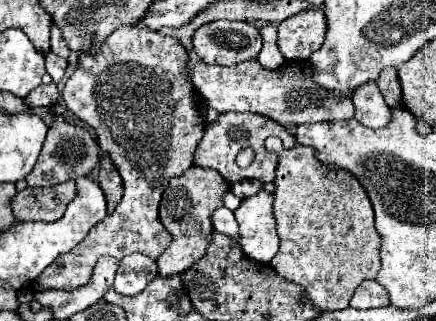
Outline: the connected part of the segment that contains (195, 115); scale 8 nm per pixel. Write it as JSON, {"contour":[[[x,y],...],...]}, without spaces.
{"contour":[[[122,26],[112,36],[108,36],[108,40],[100,48],[80,54],[78,68],[68,78],[62,96],[68,110],[96,130],[102,152],[112,158],[112,164],[122,176],[124,196],[112,216],[106,216],[102,222],[98,222],[88,232],[84,242],[72,248],[72,252],[58,256],[36,278],[34,290],[76,290],[88,284],[92,270],[96,266],[96,260],[104,254],[110,254],[122,260],[124,256],[138,252],[152,260],[158,260],[158,256],[170,246],[172,236],[166,232],[166,228],[160,224],[160,218],[158,218],[160,198],[170,178],[180,176],[184,170],[192,166],[192,154],[196,152],[196,144],[200,144],[204,136],[204,128],[200,128],[202,104],[192,80],[186,74],[190,72],[188,54],[190,52],[176,38],[164,36],[152,28],[140,28],[140,26],[130,26],[130,28]]]}

